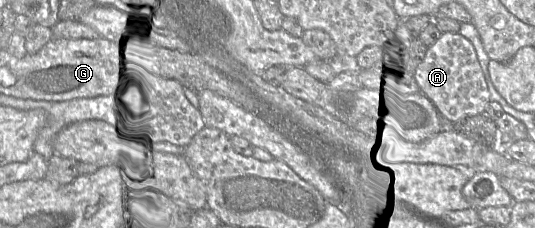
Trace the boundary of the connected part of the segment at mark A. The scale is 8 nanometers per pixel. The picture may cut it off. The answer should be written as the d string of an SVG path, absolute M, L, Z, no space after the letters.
M444 32L427 48L425 57L415 70L416 91L421 91L435 106L445 122L456 122L468 116L484 113L490 101L487 83L473 44L459 33Z

